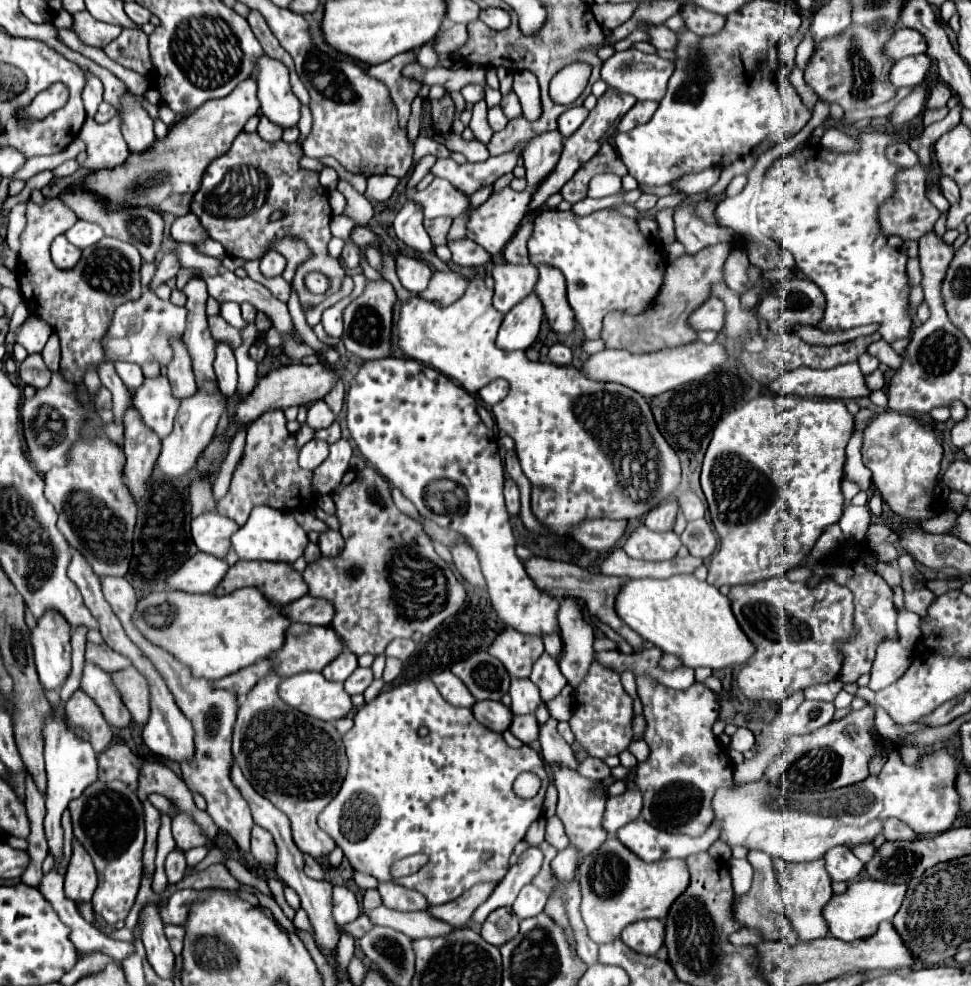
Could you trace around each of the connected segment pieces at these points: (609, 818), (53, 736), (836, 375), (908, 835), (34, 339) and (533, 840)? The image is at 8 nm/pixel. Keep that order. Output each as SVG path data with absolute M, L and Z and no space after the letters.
M627 790L621 796L613 796L607 800L605 814L603 814L603 828L607 834L615 834L621 826L633 822L641 814L643 798L639 790Z
M53 708L55 716L47 720L45 724L45 768L47 768L47 816L45 816L45 836L49 842L49 848L55 856L55 866L61 858L61 846L63 846L63 828L61 828L61 814L65 812L67 804L77 798L89 784L97 780L99 768L97 768L97 754L91 748L89 742L83 742L73 732L69 732L63 726L61 714Z
M855 362L829 370L813 370L801 366L783 374L773 388L787 396L829 396L829 398L861 398L869 396L865 376Z
M887 822L887 826L883 828L883 836L889 840L889 842L913 842L919 838L919 834L915 830L911 830L907 824L903 822Z
M29 316L29 320L21 326L17 334L17 344L21 344L27 352L41 352L51 332L51 326L47 326L43 318Z
M539 818L539 820L535 820L535 822L531 824L531 830L527 832L525 840L527 840L531 846L537 846L539 842L543 842L543 838L545 838L545 818Z

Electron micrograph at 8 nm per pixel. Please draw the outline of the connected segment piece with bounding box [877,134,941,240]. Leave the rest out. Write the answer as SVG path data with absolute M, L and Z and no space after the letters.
M921 134L921 138L911 140L915 142L915 152L919 154L919 162L909 168L901 170L895 176L895 192L889 200L885 200L879 206L879 224L883 234L895 234L901 240L919 240L927 230L933 230L933 224L941 216L941 212L925 198L925 180L927 180L927 170L931 168L931 142L927 142L927 134Z

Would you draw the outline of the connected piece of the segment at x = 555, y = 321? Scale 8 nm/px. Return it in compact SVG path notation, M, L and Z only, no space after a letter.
M535 264L539 270L539 280L535 284L535 296L541 300L545 316L555 332L569 334L575 328L575 316L571 314L571 306L567 306L565 298L565 278L559 268Z

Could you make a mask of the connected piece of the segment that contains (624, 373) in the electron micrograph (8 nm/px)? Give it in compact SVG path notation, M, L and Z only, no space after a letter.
M699 340L683 344L683 346L675 346L675 348L665 348L665 350L657 350L657 352L647 352L647 354L631 354L627 350L601 350L593 356L587 358L587 362L583 364L583 372L595 380L601 382L617 382L623 384L639 394L643 394L645 398L653 398L659 396L663 392L675 390L677 386L695 382L695 380L703 380L707 374L711 374L715 368L723 366L729 360L729 350L719 344L703 344Z

